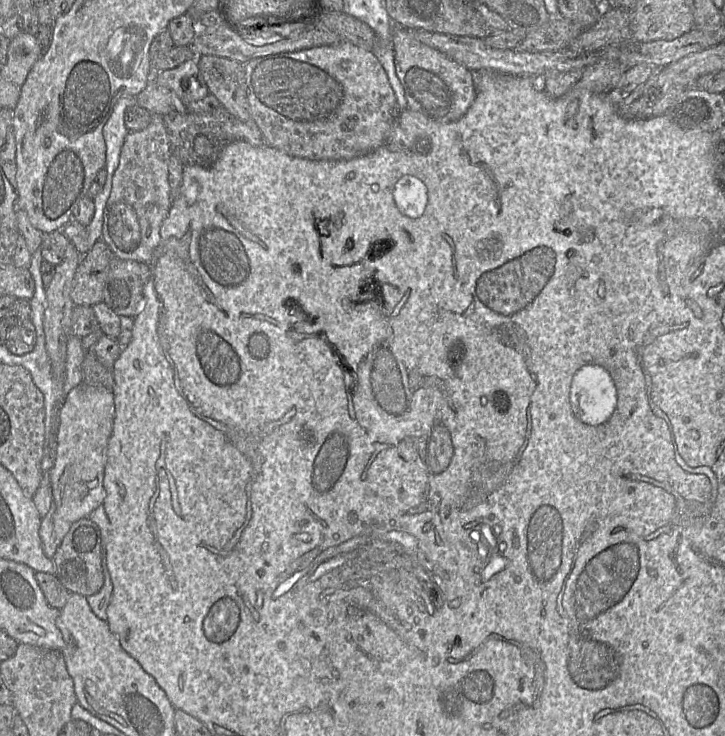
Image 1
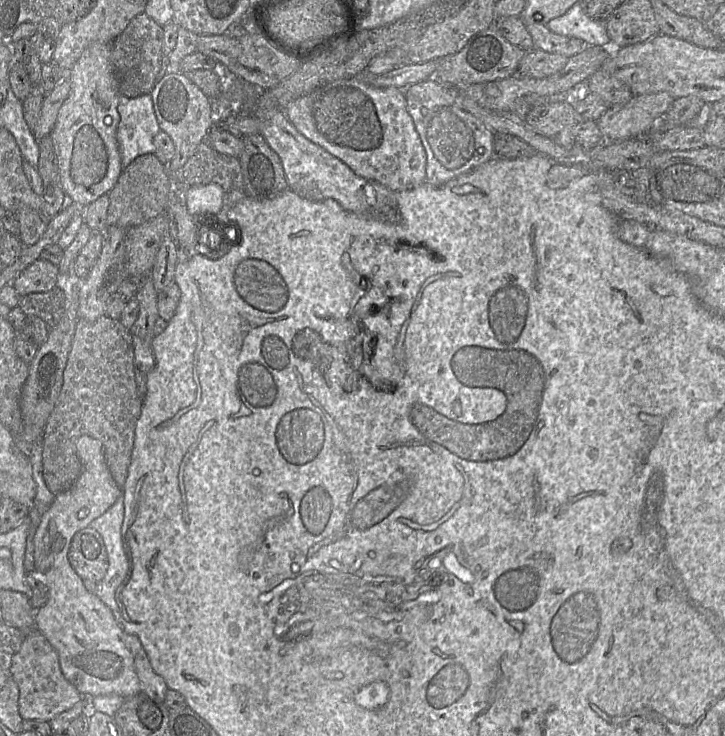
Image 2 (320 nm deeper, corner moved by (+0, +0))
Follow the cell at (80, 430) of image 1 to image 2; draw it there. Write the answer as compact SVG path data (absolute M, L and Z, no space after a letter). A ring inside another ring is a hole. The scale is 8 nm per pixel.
M82 435L76 441L76 449L82 464L81 475L69 490L55 496L43 512L33 537L34 570L27 574L32 575L49 589L47 603L35 609L35 629L40 631L57 651L64 677L83 697L119 695L127 698L141 692L141 683L134 667L133 655L123 642L123 630L112 610L96 594L90 593L85 588L81 577L68 560L73 536L78 531L89 527L94 519L104 514L121 496L122 489L117 485L108 468L104 447L99 440Z

